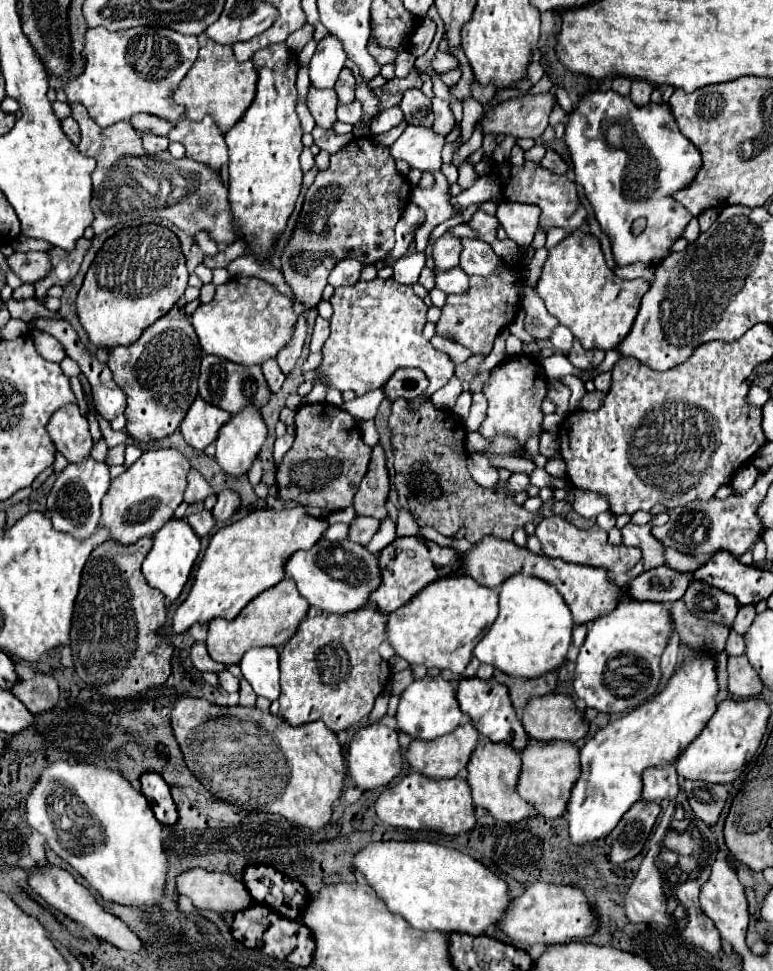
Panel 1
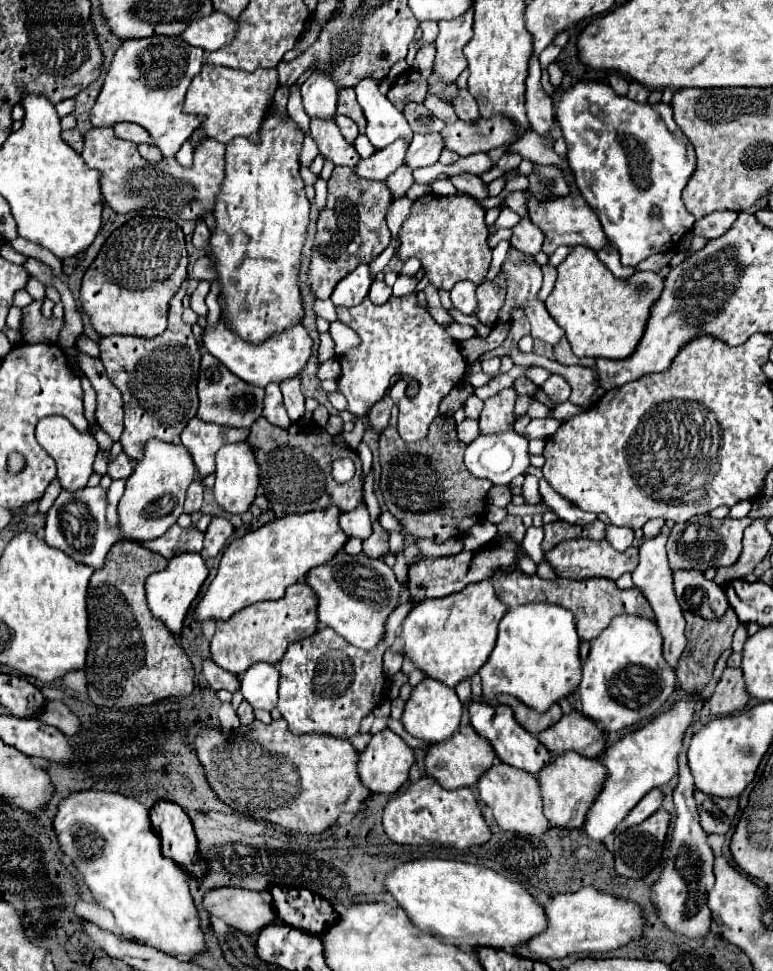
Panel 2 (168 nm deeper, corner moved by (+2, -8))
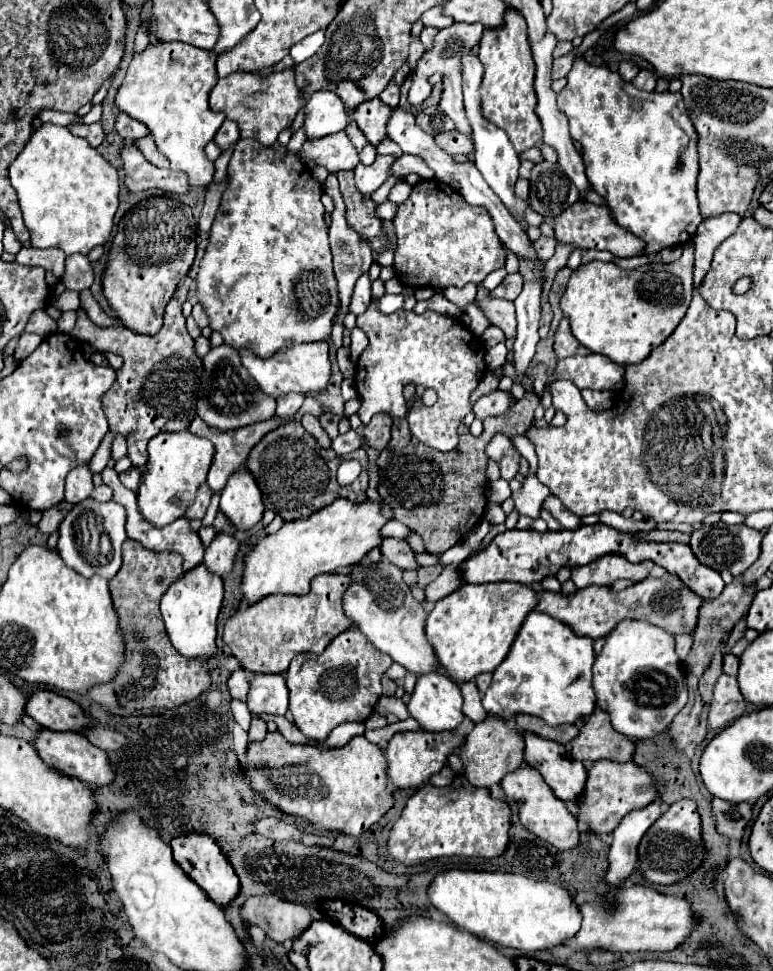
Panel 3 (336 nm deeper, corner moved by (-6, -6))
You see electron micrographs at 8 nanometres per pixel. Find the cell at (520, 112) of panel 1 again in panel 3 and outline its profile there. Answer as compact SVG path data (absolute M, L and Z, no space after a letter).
M451 130L451 132L441 132L435 136L435 142L451 156L455 154L473 154L473 140L463 134L463 132L457 132L457 130Z

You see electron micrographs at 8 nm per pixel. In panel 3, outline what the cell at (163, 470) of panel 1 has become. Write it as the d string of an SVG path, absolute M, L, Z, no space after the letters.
M189 430L183 432L163 432L149 440L149 460L137 490L137 504L143 518L155 528L163 528L177 518L185 516L187 508L193 504L197 488L205 482L213 458L213 444L207 438L191 436Z

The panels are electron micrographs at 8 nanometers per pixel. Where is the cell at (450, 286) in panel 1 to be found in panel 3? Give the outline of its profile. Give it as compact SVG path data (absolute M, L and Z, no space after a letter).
M477 286L475 304L485 312L489 324L499 326L507 338L515 338L515 306L509 300L493 298L491 292L483 286Z

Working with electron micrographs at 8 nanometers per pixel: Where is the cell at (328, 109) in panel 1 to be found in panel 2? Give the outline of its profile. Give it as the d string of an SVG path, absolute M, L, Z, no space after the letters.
M311 118L311 138L315 140L319 154L325 160L331 160L335 166L355 166L359 162L359 154L347 140L341 136L335 120L319 120Z

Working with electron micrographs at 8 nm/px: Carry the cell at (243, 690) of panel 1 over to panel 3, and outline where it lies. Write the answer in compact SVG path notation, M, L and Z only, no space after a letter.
M253 718L251 728L249 728L249 742L263 740L265 734L267 734L267 724L265 724L261 718Z

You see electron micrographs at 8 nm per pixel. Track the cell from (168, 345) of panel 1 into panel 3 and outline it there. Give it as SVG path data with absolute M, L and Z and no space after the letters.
M187 276L185 282L175 290L171 302L165 308L165 324L163 328L155 334L137 334L121 324L109 326L109 328L99 328L95 326L87 314L83 312L83 308L79 308L77 312L77 324L71 330L71 336L85 342L91 342L97 350L109 350L115 352L123 358L123 366L117 370L117 380L115 384L107 390L107 396L103 396L103 410L105 416L109 420L109 430L111 432L119 432L127 438L127 446L129 446L129 458L135 466L145 466L147 464L147 442L157 436L159 432L181 432L187 430L191 420L197 416L195 412L195 404L197 404L197 390L199 390L199 382L201 382L201 374L203 374L203 362L201 358L195 354L195 340L189 336L187 328L185 328L185 316L181 314L181 306L189 296L189 290L193 286L193 278Z

